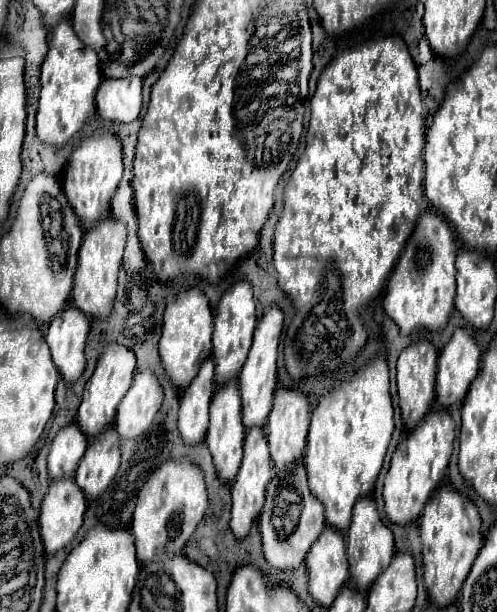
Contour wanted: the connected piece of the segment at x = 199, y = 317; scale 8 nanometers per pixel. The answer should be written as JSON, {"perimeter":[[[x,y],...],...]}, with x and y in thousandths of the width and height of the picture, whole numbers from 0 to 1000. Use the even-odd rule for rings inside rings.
{"perimeter":[[[396,469],[356,482],[352,492],[336,498],[328,547],[320,557],[320,583],[336,616],[360,639],[368,639],[388,623],[404,593],[416,590],[416,583],[425,580],[425,544],[429,544],[429,511],[421,505],[416,485]]]}

